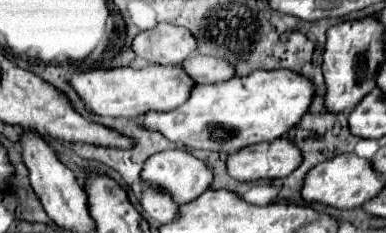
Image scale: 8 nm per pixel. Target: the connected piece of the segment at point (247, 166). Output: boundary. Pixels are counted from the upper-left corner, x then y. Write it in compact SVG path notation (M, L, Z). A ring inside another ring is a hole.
M277 138L241 148L227 160L229 176L243 182L277 180L291 174L303 162L301 150L291 138Z

